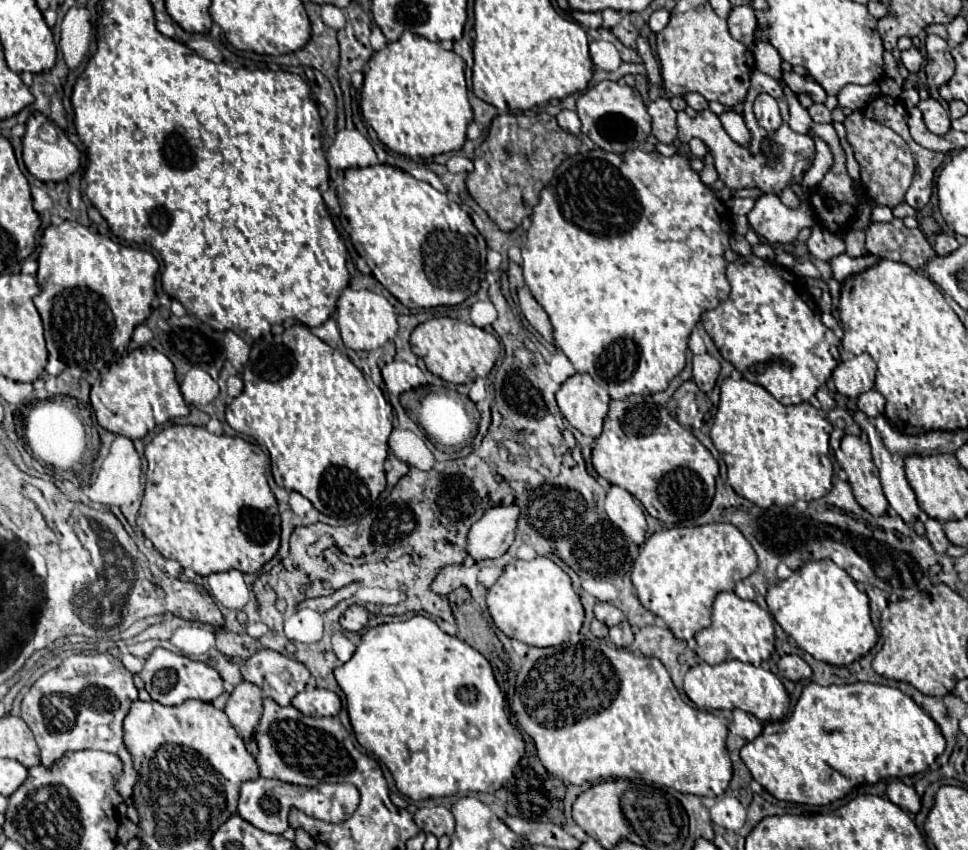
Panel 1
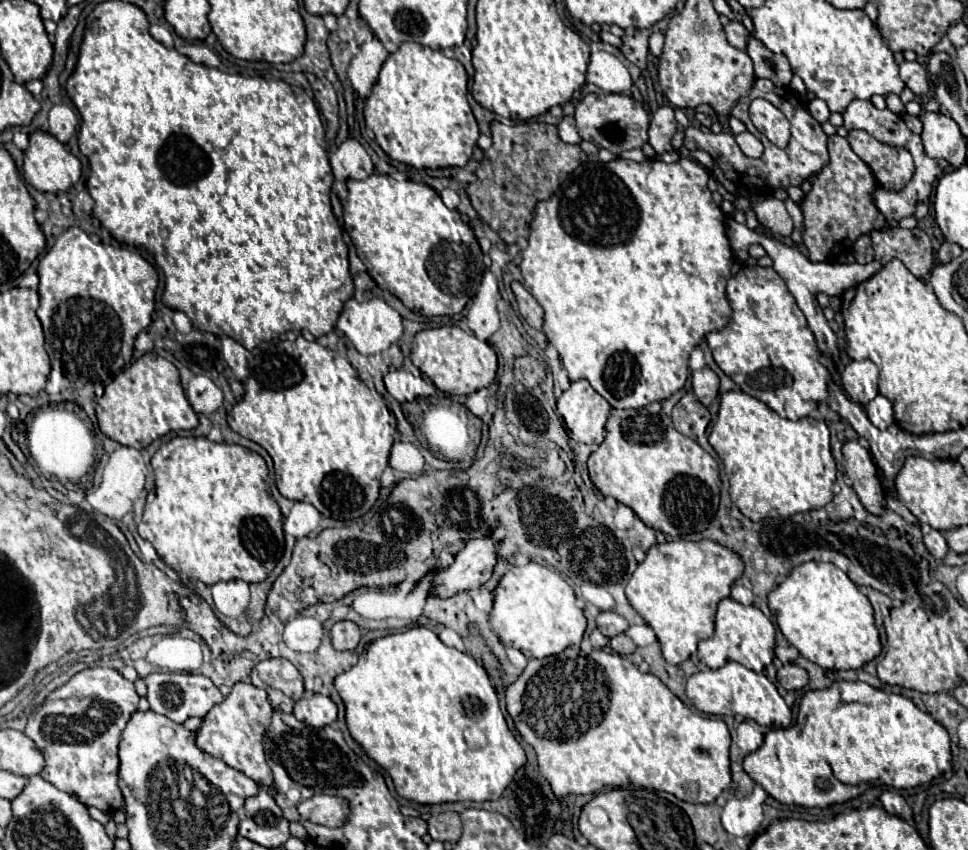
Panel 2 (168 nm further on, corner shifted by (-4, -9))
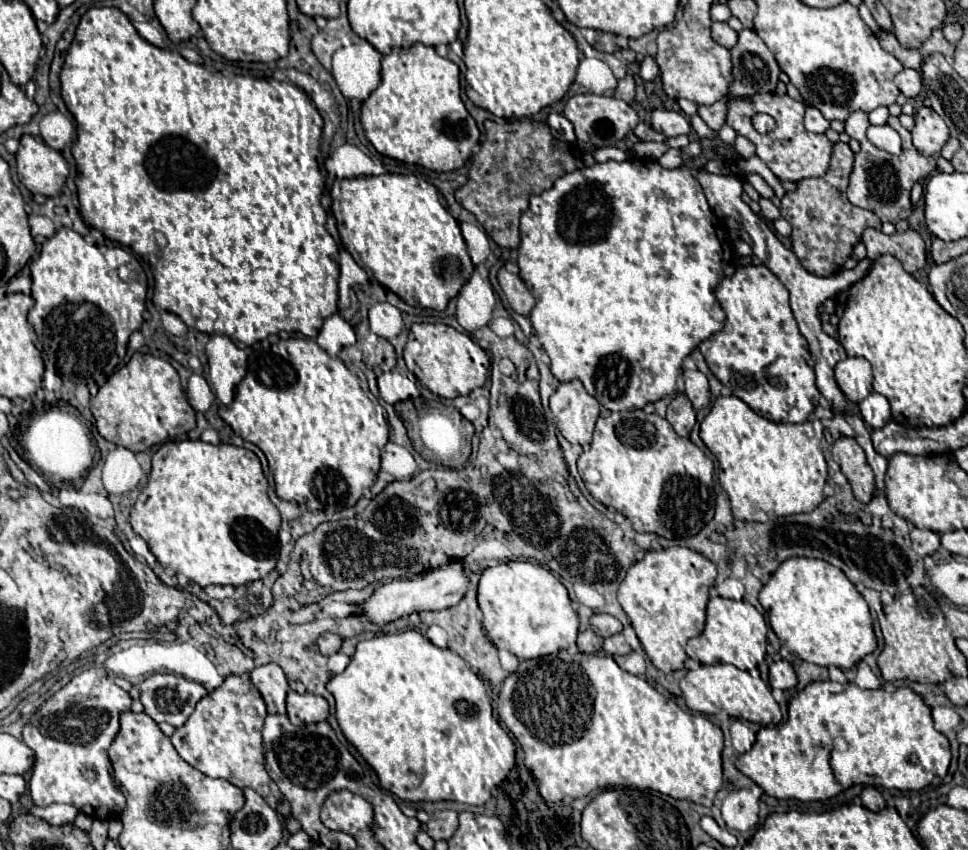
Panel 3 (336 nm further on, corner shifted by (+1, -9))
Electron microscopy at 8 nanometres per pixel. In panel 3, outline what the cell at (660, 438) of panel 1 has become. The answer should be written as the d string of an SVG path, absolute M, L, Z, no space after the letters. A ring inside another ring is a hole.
M602 408L590 450L582 452L578 458L578 472L592 498L624 514L632 522L636 532L652 532L668 540L690 538L714 518L712 460L688 438L680 438L674 428L670 428L668 420L658 414L646 414L644 410L612 412Z

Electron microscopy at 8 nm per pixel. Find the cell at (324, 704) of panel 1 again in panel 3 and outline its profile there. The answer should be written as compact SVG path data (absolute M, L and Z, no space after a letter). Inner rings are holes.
M288 692L286 708L288 708L290 722L294 722L298 726L322 722L328 718L328 702L322 696L308 694L308 692L306 694Z

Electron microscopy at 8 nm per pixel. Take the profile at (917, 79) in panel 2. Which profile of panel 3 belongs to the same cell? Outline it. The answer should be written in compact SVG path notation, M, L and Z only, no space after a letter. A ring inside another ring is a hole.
M904 68L900 74L896 74L894 84L898 86L898 90L906 96L906 98L916 98L922 90L922 76L918 70L910 70Z

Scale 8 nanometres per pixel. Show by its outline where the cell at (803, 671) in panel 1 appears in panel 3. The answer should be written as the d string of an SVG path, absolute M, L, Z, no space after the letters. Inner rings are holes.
M778 660L770 666L770 686L780 690L790 690L798 682L794 668L786 660Z

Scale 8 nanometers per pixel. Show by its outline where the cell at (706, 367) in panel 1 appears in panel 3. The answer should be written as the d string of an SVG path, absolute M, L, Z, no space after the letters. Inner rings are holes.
M684 370L682 378L684 378L684 386L686 386L686 396L690 398L694 410L708 406L710 404L710 386L708 386L706 376L698 370Z

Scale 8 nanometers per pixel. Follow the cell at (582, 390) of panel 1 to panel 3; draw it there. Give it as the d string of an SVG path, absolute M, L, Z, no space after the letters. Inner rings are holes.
M580 380L560 384L550 396L550 410L556 418L560 434L580 446L588 446L592 440L594 424L600 414L600 404L590 396Z

